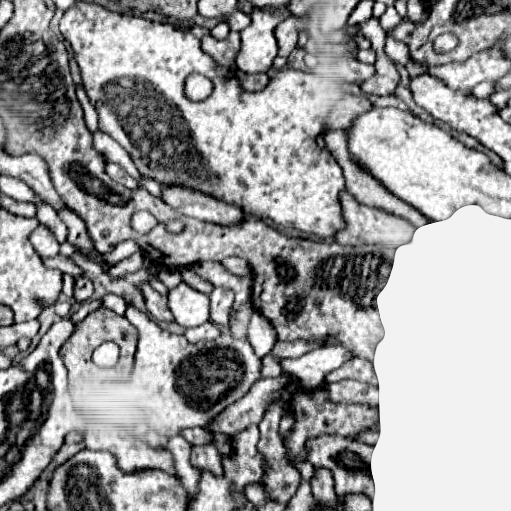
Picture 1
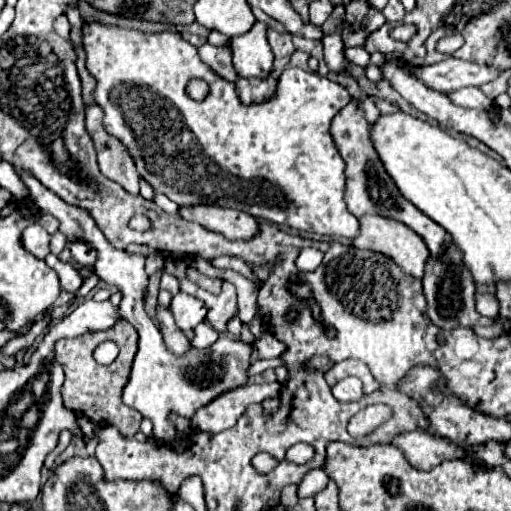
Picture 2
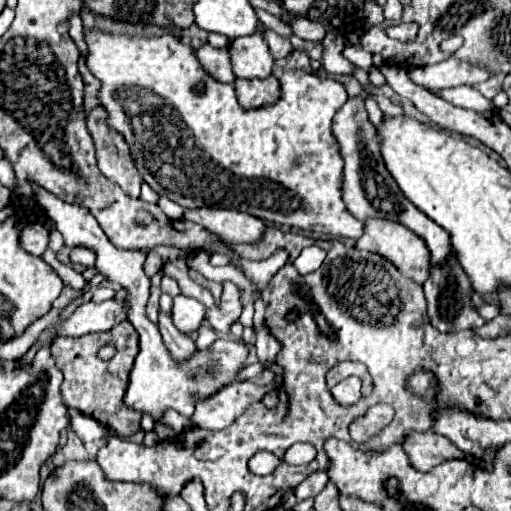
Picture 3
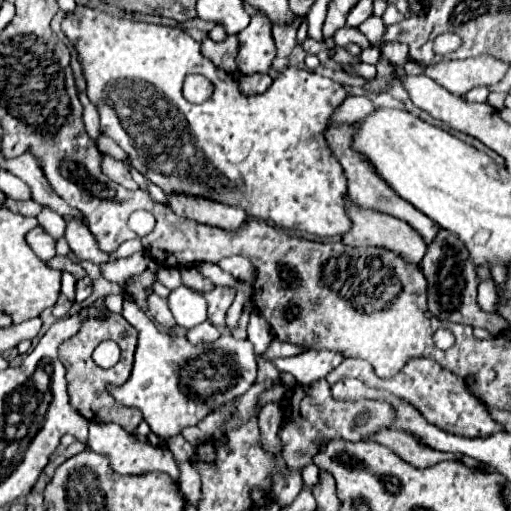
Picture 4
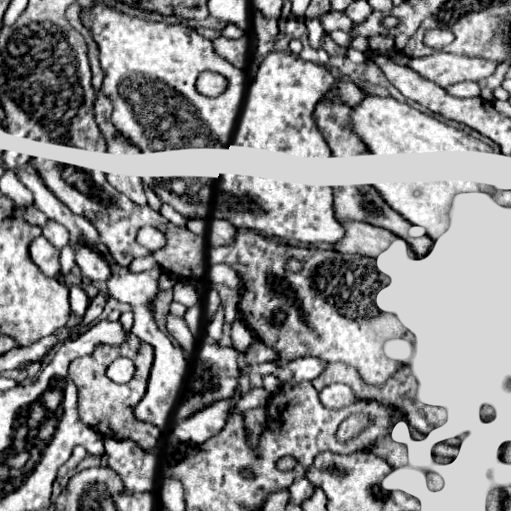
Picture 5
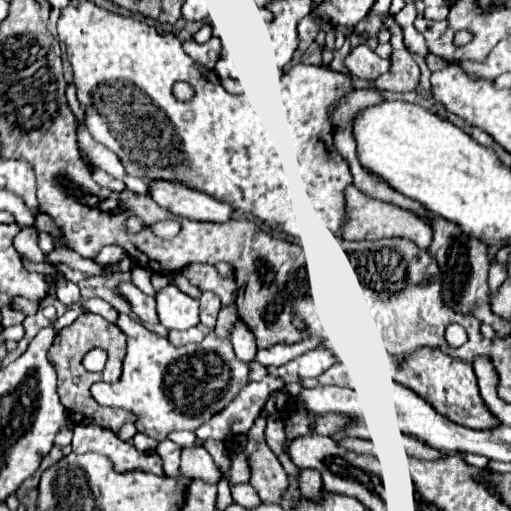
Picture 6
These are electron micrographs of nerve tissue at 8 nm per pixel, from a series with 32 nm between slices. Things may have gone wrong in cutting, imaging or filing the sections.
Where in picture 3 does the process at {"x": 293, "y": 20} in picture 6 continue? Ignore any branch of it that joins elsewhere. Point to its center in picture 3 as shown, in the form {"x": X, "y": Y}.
{"x": 250, "y": 57}

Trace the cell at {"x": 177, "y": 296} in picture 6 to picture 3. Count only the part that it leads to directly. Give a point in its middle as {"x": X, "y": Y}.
{"x": 188, "y": 314}

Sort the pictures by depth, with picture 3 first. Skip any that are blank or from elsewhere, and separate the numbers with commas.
3, 2, 5, 4, 1, 6

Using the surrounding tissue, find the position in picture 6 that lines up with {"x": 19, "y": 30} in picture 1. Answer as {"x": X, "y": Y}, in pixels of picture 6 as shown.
{"x": 16, "y": 31}

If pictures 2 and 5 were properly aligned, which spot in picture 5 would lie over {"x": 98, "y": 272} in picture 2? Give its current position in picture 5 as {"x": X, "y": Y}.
{"x": 109, "y": 290}

